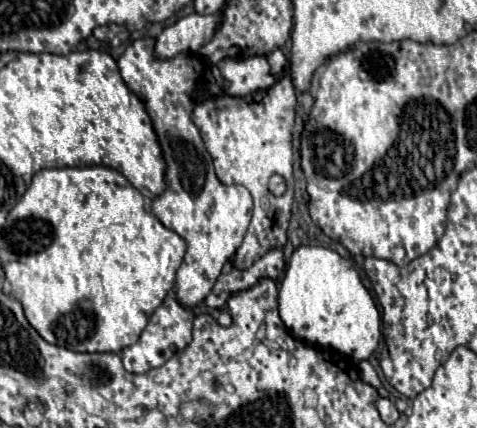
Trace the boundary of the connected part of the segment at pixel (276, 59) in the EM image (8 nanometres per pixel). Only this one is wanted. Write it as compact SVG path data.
M275 50L275 52L271 52L271 54L267 56L267 62L269 62L269 66L271 66L271 74L277 76L277 74L283 72L283 68L285 68L285 64L287 64L287 58L283 56L281 50Z

